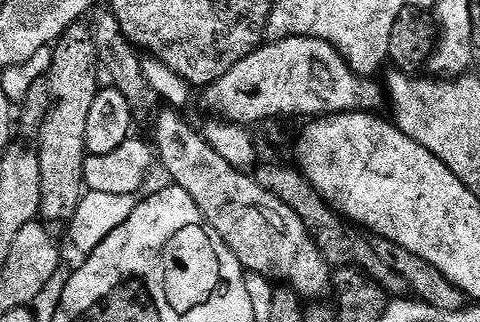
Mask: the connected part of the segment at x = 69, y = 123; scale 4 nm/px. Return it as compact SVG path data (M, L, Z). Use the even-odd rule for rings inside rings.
M79 23L67 29L53 46L54 58L50 64L50 110L36 139L36 152L40 159L40 191L42 207L40 217L43 222L62 221L68 223L76 215L84 192L84 163L86 152L86 132L88 115L96 99L100 82L100 64L90 26Z

